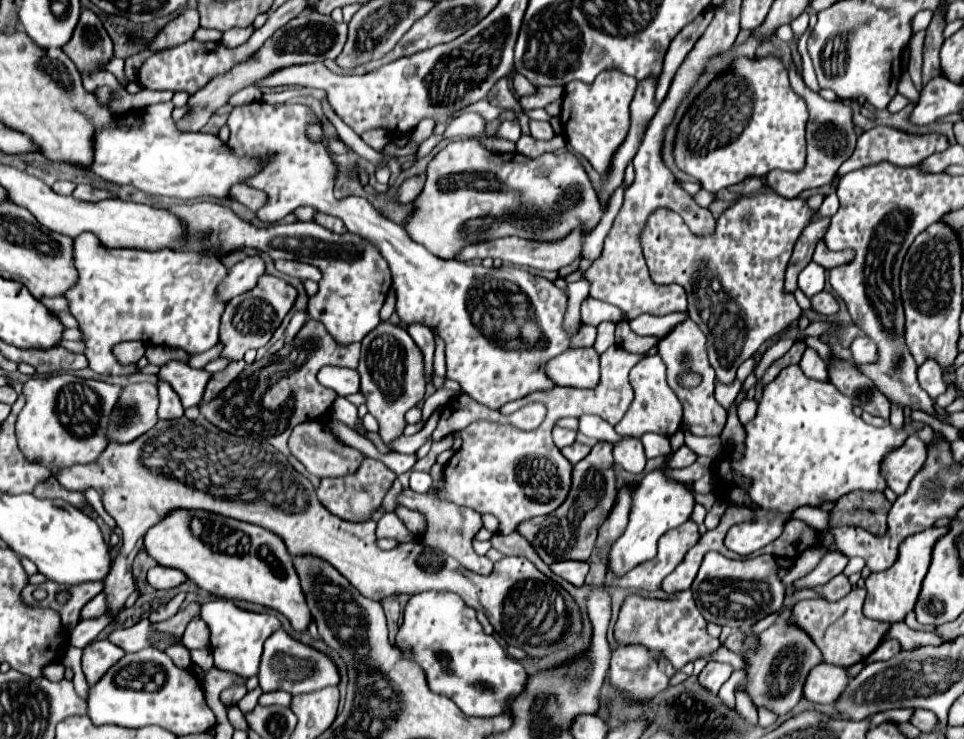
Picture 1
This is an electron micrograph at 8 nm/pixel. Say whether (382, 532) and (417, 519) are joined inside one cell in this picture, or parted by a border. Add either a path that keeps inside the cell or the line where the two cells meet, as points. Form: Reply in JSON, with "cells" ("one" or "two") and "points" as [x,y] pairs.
{"cells":"two","points":[[395,512],[400,517],[400,520],[402,520],[402,522],[406,525],[406,528],[408,528],[410,532],[413,532],[417,535]]}

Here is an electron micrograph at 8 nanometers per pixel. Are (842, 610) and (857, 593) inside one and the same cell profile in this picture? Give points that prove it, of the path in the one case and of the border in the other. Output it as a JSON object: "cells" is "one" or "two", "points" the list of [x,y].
{"cells":"one","points":[[842,606]]}

